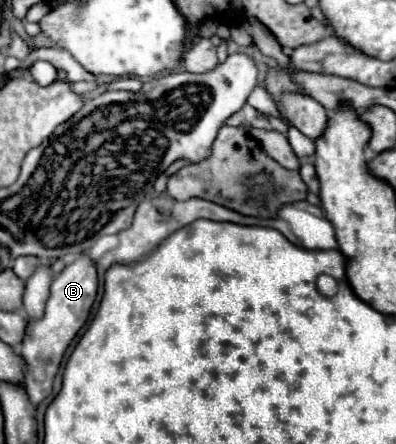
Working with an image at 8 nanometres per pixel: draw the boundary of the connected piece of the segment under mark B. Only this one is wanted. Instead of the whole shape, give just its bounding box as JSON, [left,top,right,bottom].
[21,254,97,404]

